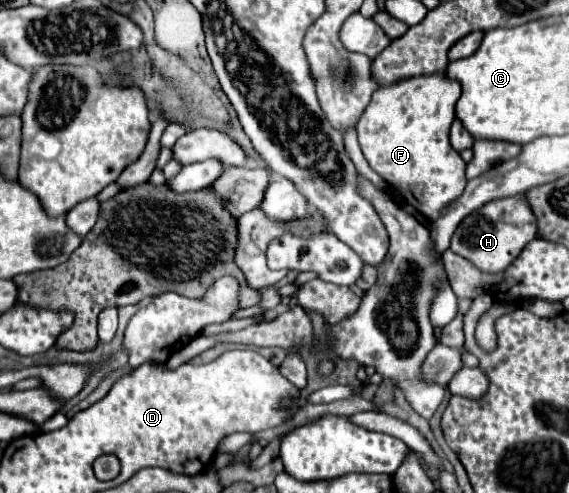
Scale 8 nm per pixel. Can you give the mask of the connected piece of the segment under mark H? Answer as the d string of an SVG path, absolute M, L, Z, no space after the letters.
M507 197L483 205L465 217L451 237L451 251L471 261L479 271L503 273L521 253L521 249L537 237L537 221L523 197Z

